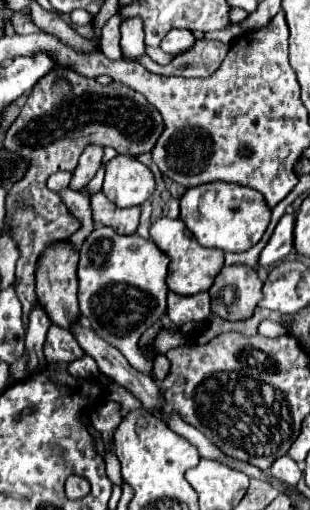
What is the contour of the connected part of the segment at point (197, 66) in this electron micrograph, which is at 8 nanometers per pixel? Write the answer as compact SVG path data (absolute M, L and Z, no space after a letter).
M197 40L189 52L175 56L167 66L158 65L147 55L138 58L137 62L155 74L177 74L177 76L205 78L219 68L219 64L227 52L229 52L229 46L219 40Z

